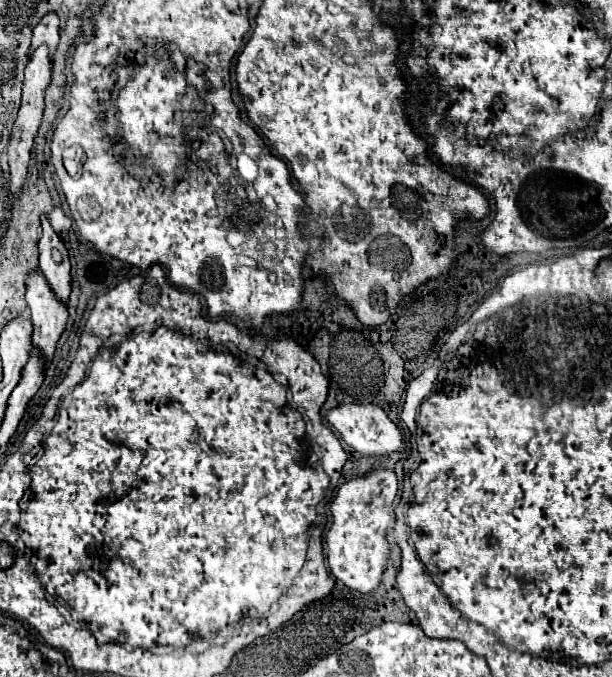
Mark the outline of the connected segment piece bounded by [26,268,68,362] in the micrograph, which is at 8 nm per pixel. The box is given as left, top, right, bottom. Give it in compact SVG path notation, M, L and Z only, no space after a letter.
M40 268L32 270L26 278L26 302L32 312L32 340L42 356L46 356L50 362L56 342L66 326L68 306L54 296Z

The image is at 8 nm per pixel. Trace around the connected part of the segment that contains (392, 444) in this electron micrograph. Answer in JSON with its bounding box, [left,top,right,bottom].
[324,404,402,456]

